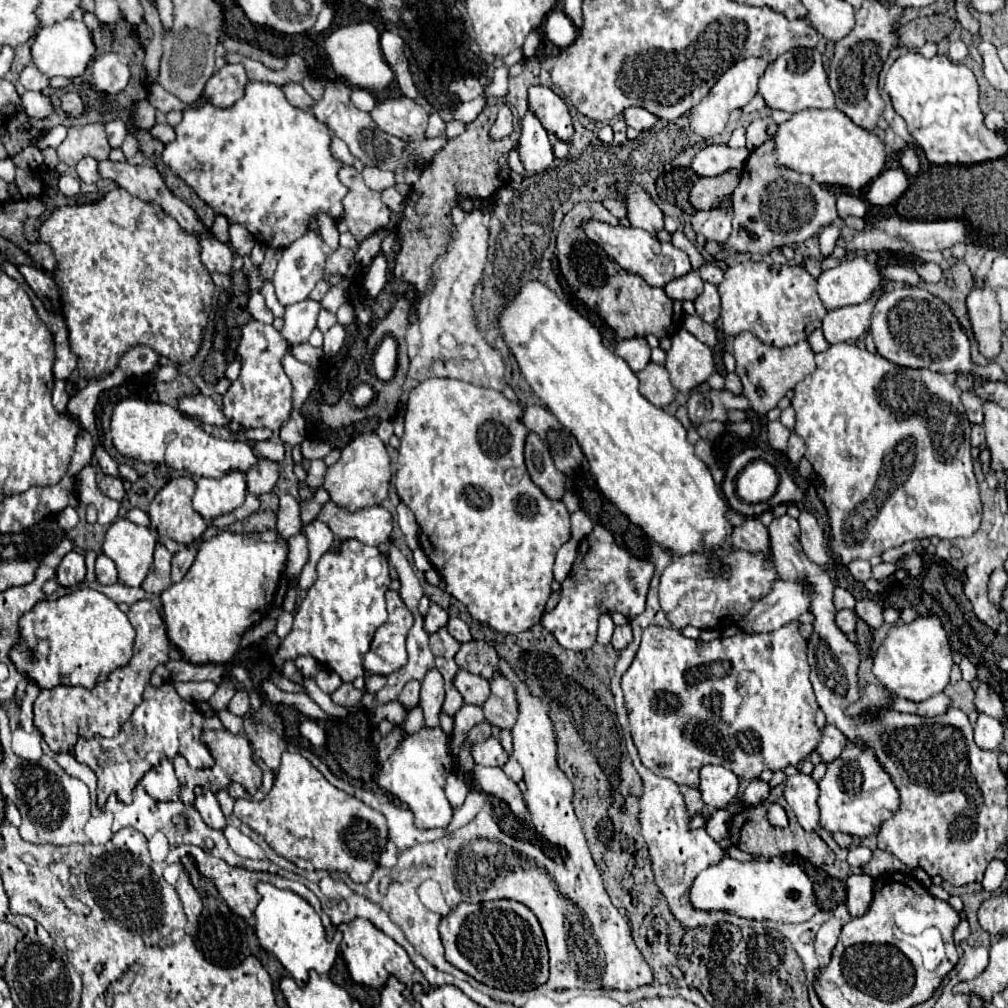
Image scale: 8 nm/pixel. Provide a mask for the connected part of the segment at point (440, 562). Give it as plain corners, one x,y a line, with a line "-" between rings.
429,378
421,384
417,384
407,402
407,414
405,414
405,434
401,438
399,446
399,458
397,458
397,494
399,498
413,510
415,520
419,524
419,546
429,558
429,562
437,568
437,572
445,580
445,590
455,596
461,604
467,606
469,614
487,624
489,628
503,632
503,634
519,634
529,630
531,626
541,622
541,614
545,610
545,604
551,596
551,582
553,582
553,564
555,564
555,554
557,550
569,540
571,536
571,522
569,522
569,512
561,500
553,500
545,496
545,492
529,478
529,472
525,468
523,460
523,444
527,436
527,428
519,422
521,416
521,404
507,400
501,392
493,388
483,388
483,386
473,386
471,382
459,380
459,378

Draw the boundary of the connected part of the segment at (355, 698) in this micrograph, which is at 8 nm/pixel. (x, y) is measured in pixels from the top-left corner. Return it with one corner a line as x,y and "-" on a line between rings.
343,684
341,688
337,688
333,694
331,694
331,700
339,706
353,706
355,702
359,702
359,698
363,696
363,692
355,690
353,684

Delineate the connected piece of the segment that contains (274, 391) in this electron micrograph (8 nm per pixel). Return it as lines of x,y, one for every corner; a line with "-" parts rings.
249,320
241,328
241,338
237,346
237,358
241,362
241,374
231,382
229,390
223,394
223,414
231,422
245,428
269,428
279,430
289,418
293,406
293,384
283,370
283,358
291,352
289,342
281,338
281,332
273,324
263,324

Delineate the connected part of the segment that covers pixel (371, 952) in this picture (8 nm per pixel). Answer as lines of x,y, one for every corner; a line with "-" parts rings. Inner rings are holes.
355,918
355,920
349,922
349,924
337,926
337,929
343,934
343,940
341,940
340,943
340,953
345,962
347,962
347,968
349,968
351,978
353,978
357,984
365,984
365,986
369,986
369,988
379,990
379,988
385,986
387,978
393,975
403,982
408,989
412,988
411,985
414,983
412,976
415,972
415,966
412,961
409,960
407,952
405,952
401,946
397,948
397,944
395,944
389,936
385,936
381,930
377,930
369,920
-
387,962
389,962
391,974
389,974
389,970
387,970
387,966
385,966

